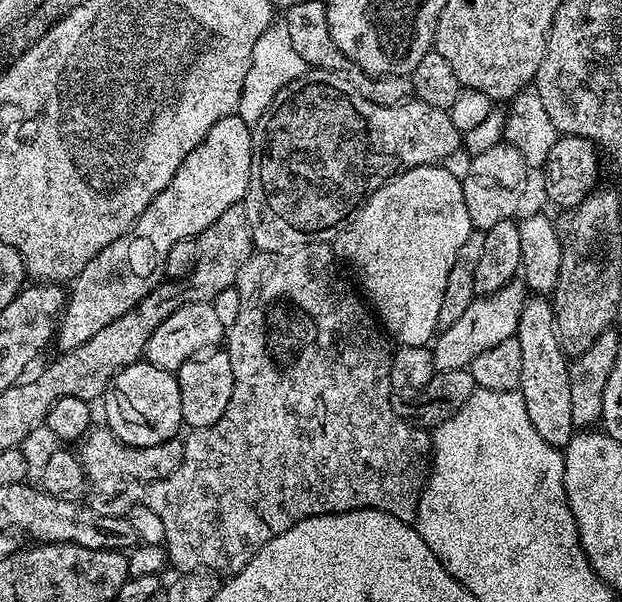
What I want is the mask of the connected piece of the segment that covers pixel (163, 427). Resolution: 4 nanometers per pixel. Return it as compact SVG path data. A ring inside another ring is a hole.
M147 362L126 366L108 383L102 397L106 426L121 444L135 448L154 446L177 435L182 428L182 394L178 394L175 375Z

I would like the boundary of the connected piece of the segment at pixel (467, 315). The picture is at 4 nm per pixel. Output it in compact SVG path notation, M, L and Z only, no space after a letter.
M513 282L502 286L489 296L477 296L466 306L466 310L458 317L454 326L443 329L435 337L431 345L434 366L437 372L449 372L450 370L469 369L471 363L486 350L493 349L500 342L515 337L518 330L518 318L522 318L526 288L523 283Z

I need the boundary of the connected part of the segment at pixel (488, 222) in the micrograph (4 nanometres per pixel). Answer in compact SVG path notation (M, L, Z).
M501 142L490 146L484 153L473 155L468 161L468 173L463 173L466 210L470 210L473 229L483 230L498 222L513 219L524 200L528 188L530 166L513 144Z

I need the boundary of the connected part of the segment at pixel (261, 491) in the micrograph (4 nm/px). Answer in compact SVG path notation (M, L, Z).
M324 242L303 244L301 248L282 252L257 251L247 260L234 285L240 299L238 318L226 330L226 351L234 366L234 394L230 394L230 403L222 413L222 418L218 418L214 426L193 428L187 433L189 436L183 437L182 462L178 470L174 470L174 474L170 474L165 480L140 482L129 487L132 488L128 492L129 500L124 492L116 492L109 498L108 504L112 507L109 509L123 509L131 501L132 504L145 504L147 508L154 510L154 514L158 514L158 518L162 518L162 526L166 526L166 551L170 557L171 567L173 569L176 567L177 573L201 570L217 574L237 572L242 570L242 566L246 566L246 562L250 562L250 558L254 558L254 554L258 554L258 550L262 550L262 546L266 546L266 542L278 538L278 534L290 530L290 526L306 518L325 516L331 512L373 508L389 512L394 518L407 524L415 521L422 481L426 476L426 457L432 450L432 438L427 431L417 430L407 420L402 420L394 414L390 382L392 361L390 348L384 345L385 337L378 327L377 317L359 295L356 297L352 293L351 286L340 277L336 267L338 261L331 247Z

